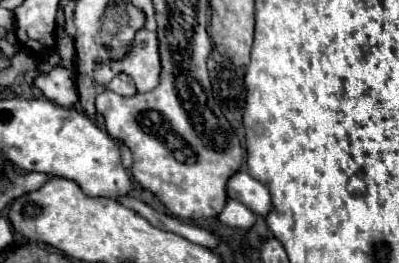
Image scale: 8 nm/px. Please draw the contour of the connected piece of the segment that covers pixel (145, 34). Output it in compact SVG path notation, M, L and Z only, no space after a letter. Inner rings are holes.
M140 30L134 40L132 52L114 64L98 64L94 80L98 84L108 84L116 72L126 72L134 78L138 92L150 92L160 84L160 52L158 38L148 30Z

